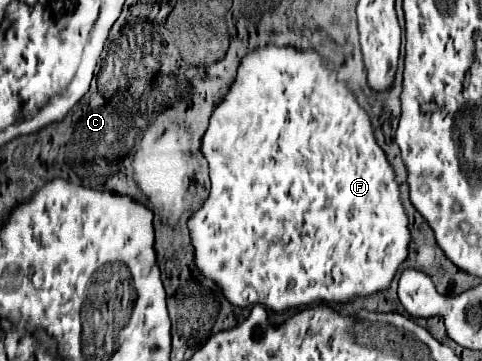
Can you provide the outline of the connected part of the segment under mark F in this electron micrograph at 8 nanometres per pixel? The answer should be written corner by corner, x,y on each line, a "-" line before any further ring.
267,44
249,52
241,60
229,92
223,96
223,100
209,118
209,128
201,140
201,154
209,162
211,198
207,198
203,206
189,218
191,246
195,250
195,268
205,278
213,280
221,288
227,302
231,302
233,306
249,308
253,304
261,304
273,314
283,314
287,310
307,308
321,302
349,304
357,298
369,298
377,292
387,290
399,266
407,260
411,232
409,218
401,202
401,190
395,180
395,170
391,162
387,162
387,154
375,140
375,128
371,124
369,112
359,106
357,96
347,86
347,82
337,80
337,66
333,66
317,50
297,50
295,46
279,48
275,44

